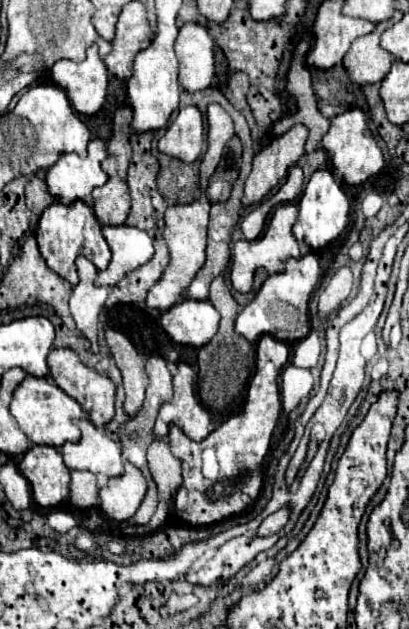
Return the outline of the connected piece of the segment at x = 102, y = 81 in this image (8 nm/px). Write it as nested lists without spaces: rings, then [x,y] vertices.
[[[97,44],[87,48],[83,62],[59,60],[51,68],[53,80],[67,92],[71,104],[81,114],[95,114],[107,98],[107,68],[97,52]]]

